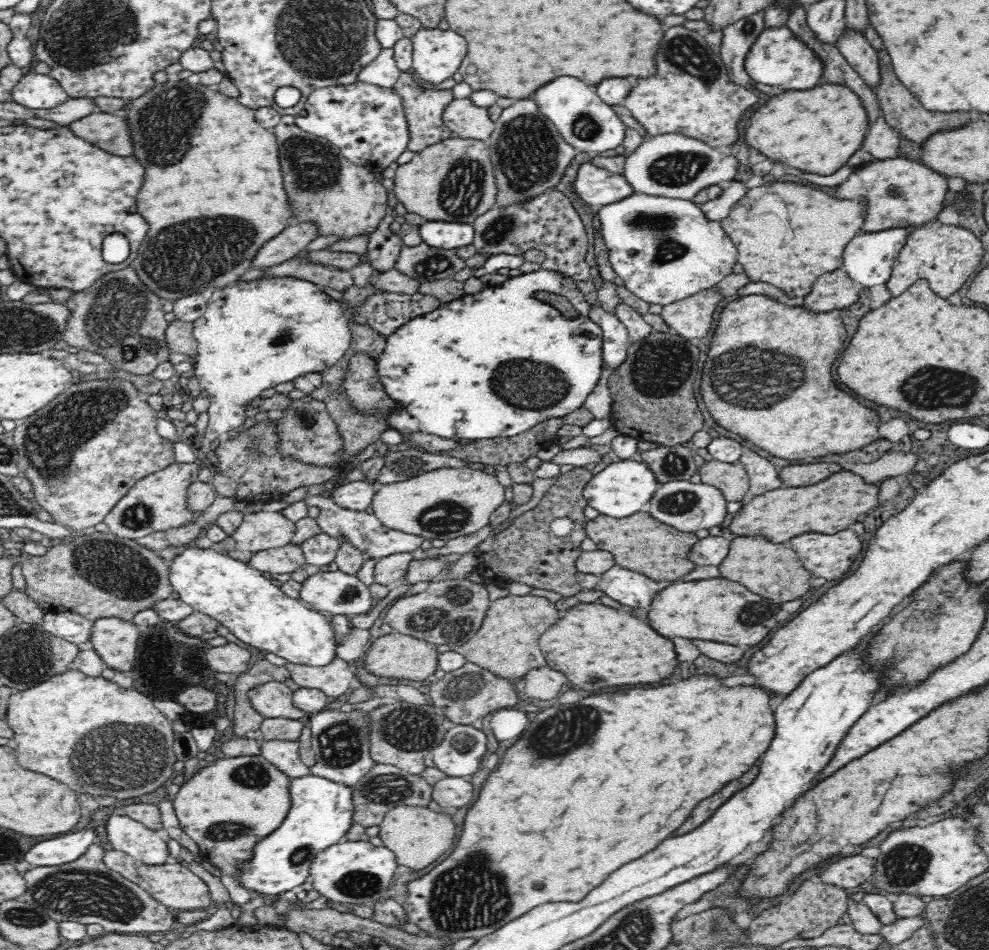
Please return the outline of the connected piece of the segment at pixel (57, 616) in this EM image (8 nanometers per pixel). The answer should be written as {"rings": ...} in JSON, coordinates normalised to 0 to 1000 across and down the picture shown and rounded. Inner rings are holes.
{"rings":[[[71,643],[47,644],[42,658],[51,667],[77,679],[89,676],[94,662],[94,654]]]}

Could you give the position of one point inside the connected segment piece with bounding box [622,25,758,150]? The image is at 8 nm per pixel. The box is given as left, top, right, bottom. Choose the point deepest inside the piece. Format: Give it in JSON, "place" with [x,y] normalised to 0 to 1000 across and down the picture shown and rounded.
{"place":[717,116]}

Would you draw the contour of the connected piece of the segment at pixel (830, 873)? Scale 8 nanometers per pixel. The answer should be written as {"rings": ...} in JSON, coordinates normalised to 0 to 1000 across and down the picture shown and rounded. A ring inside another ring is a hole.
{"rings":[[[872,900],[849,902],[833,912],[827,922],[834,931],[850,936],[869,933],[879,927],[884,919],[885,905]]]}

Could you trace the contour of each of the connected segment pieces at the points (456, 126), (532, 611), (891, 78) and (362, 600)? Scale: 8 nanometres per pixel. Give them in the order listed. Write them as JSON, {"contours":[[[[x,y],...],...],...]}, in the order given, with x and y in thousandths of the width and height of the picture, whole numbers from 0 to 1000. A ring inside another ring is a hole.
{"contours":[[[[474,103],[457,105],[449,115],[447,124],[449,131],[467,145],[491,148],[501,136],[492,114],[481,113]]],[[[514,626],[502,633],[497,633],[491,643],[488,656],[483,665],[470,677],[459,680],[471,697],[481,699],[502,713],[519,716],[530,714],[538,703],[552,701],[552,695],[548,691],[548,684],[544,680],[546,669],[562,657],[566,651],[566,644],[556,632],[546,627],[521,627]]],[[[890,55],[890,78],[891,85],[884,95],[893,123],[900,134],[910,139],[910,143],[926,149],[926,152],[934,152],[942,141],[950,139],[950,137],[965,137],[971,135],[975,131],[981,128],[981,120],[979,118],[963,118],[963,120],[952,120],[952,118],[938,118],[926,103],[924,99],[904,80],[904,72],[900,65],[900,59],[896,55]]],[[[346,601],[321,602],[304,613],[301,629],[325,645],[368,646],[376,639],[376,625],[360,605]]]]}

